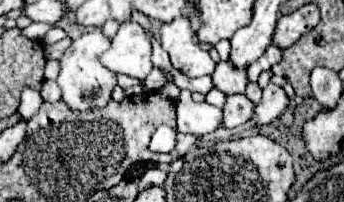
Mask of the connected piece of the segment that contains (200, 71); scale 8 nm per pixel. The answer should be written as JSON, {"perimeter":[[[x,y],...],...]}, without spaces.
{"perimeter":[[[176,18],[170,24],[162,24],[160,38],[174,68],[190,78],[208,74],[208,52],[194,42],[188,18]]]}

